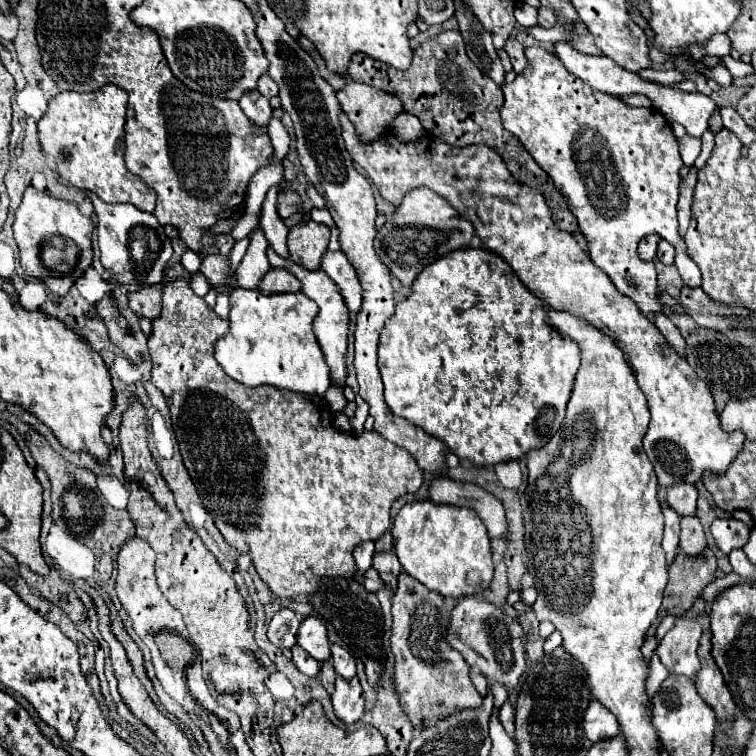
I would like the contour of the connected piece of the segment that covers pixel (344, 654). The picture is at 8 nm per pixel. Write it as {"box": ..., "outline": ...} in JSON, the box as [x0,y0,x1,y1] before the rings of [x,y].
{"box":[331,645,355,679],"outline":[[[331,645],[331,651],[333,651],[335,671],[345,679],[353,679],[355,677],[355,659],[353,659],[353,655],[349,651],[345,651],[343,647],[339,647],[339,645]]]}

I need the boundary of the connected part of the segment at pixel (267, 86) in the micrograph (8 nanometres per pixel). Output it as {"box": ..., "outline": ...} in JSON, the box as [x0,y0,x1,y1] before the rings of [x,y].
{"box":[257,75,279,99],"outline":[[[263,75],[263,77],[259,79],[257,89],[259,89],[259,93],[261,93],[263,97],[267,97],[267,99],[271,99],[271,97],[275,97],[275,95],[279,93],[277,83],[275,83],[275,81],[273,81],[269,75]]]}

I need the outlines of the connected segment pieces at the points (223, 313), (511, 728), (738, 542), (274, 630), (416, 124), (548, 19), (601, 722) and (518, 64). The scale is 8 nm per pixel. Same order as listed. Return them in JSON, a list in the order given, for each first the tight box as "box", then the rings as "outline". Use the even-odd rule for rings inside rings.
[{"box":[213,289,229,319],"outline":[[[221,289],[221,291],[217,293],[217,303],[215,303],[213,311],[215,311],[221,319],[227,319],[227,317],[229,317],[229,291],[227,291],[227,289]]]},{"box":[499,703,515,737],"outline":[[[505,703],[505,705],[499,709],[499,721],[501,721],[501,725],[505,727],[505,731],[507,731],[509,737],[515,737],[515,725],[513,725],[513,719],[515,719],[513,705],[511,705],[511,703]]]},{"box":[711,517,751,553],"outline":[[[733,517],[715,519],[711,525],[713,539],[723,553],[731,553],[731,549],[743,547],[749,539],[749,531],[751,529],[745,523],[741,523],[739,519],[733,519]]]},{"box":[269,607,303,649],"outline":[[[289,607],[279,609],[273,615],[273,619],[269,621],[269,641],[277,647],[291,649],[297,643],[295,635],[297,635],[297,629],[299,629],[301,621],[303,621],[303,617],[299,617]]]},{"box":[391,111,427,141],"outline":[[[405,111],[393,121],[391,129],[393,129],[393,133],[395,133],[401,141],[415,141],[415,139],[419,139],[423,133],[427,133],[427,131],[423,129],[421,121],[419,121],[415,115],[405,113]]]},{"box":[539,7,557,27],"outline":[[[541,7],[539,9],[539,25],[541,27],[555,27],[555,23],[557,23],[555,11],[549,7]]]},{"box":[583,701,619,743],"outline":[[[599,701],[589,703],[583,717],[583,729],[585,729],[587,739],[593,743],[619,735],[619,725],[617,725],[615,715],[607,711]]]},{"box":[505,37,527,73],"outline":[[[511,37],[511,39],[505,43],[505,51],[507,51],[509,59],[511,59],[513,69],[515,69],[517,73],[521,73],[521,71],[525,69],[525,65],[527,65],[527,57],[525,57],[523,45],[521,45],[517,39],[513,39],[513,37]]]}]

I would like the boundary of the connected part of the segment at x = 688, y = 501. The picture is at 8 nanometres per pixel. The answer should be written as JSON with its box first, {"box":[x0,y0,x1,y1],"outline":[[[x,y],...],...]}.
{"box":[663,483,697,515],"outline":[[[691,483],[673,485],[671,489],[663,491],[665,501],[675,509],[679,515],[695,515],[695,501],[697,501],[697,487]]]}

